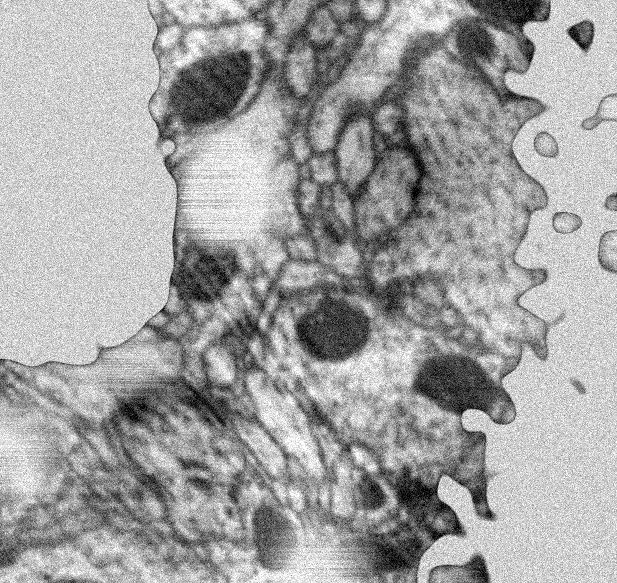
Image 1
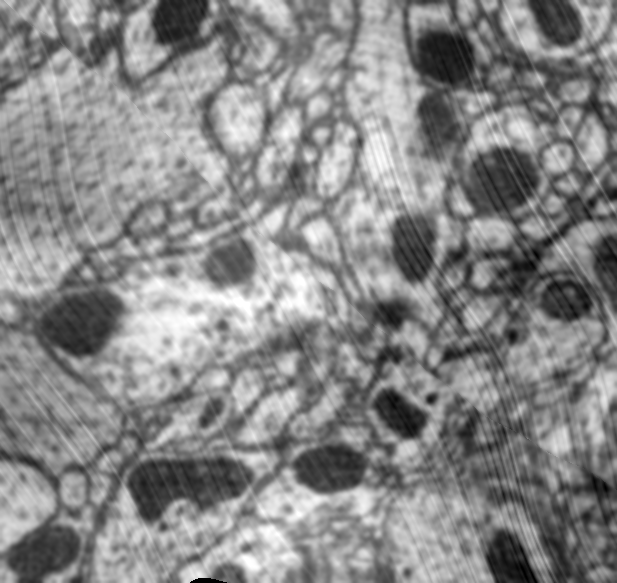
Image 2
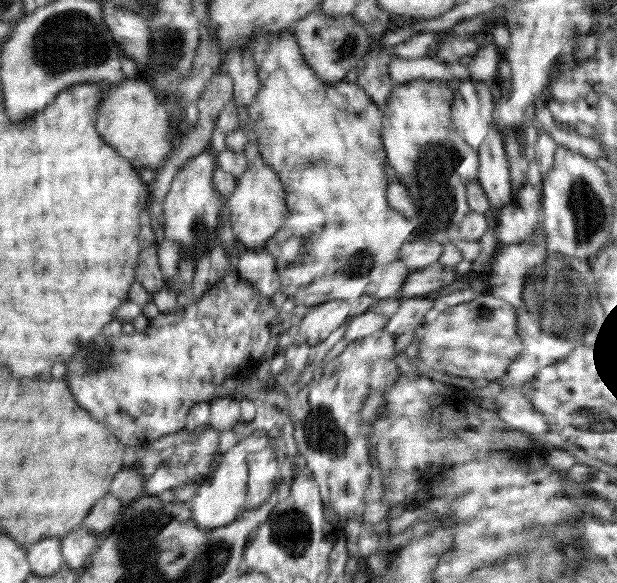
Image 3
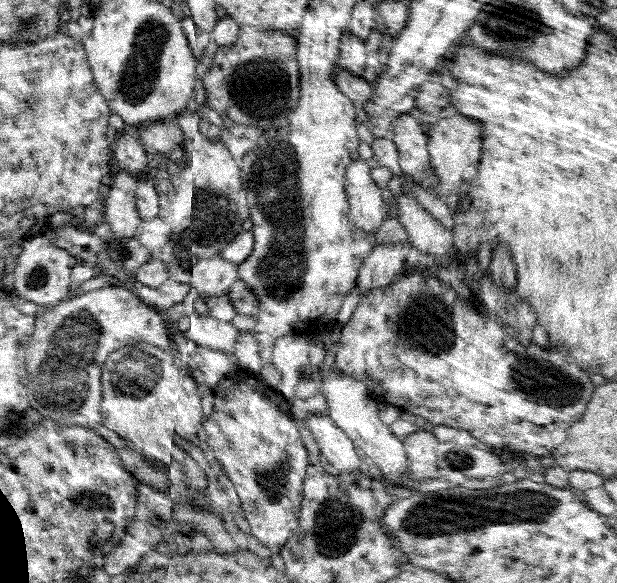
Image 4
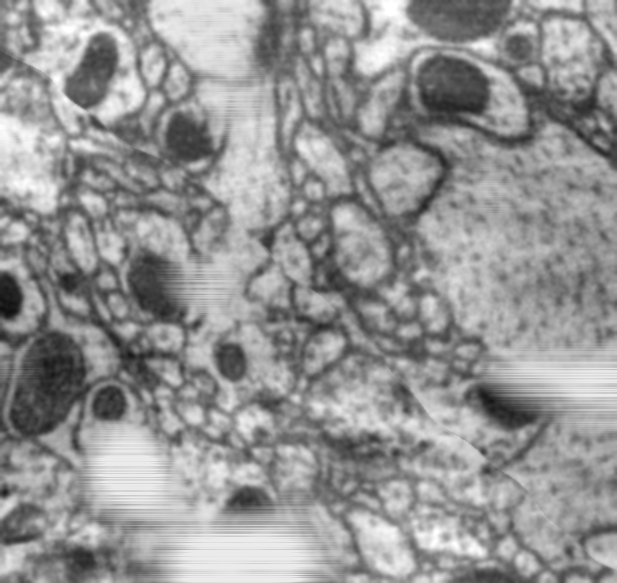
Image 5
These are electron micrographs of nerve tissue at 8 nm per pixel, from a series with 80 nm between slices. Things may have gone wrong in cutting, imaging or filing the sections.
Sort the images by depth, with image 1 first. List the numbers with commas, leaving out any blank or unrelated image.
1, 4, 2, 5, 3

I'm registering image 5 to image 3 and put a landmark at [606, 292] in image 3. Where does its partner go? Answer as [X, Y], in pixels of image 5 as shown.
[3, 377]

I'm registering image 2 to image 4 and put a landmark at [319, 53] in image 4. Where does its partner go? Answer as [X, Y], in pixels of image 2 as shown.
[380, 6]

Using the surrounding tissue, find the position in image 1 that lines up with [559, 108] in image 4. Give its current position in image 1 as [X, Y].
[506, 139]

